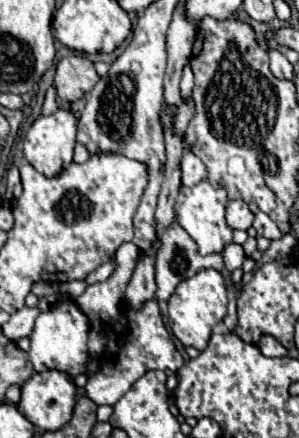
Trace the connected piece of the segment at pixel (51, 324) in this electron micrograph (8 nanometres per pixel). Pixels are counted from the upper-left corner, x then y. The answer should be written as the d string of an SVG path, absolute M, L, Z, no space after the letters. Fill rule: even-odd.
M61 301L53 305L49 311L41 313L35 319L35 329L31 335L29 361L35 371L57 369L67 373L69 377L77 377L85 373L85 363L89 359L87 351L87 335L89 335L89 319L77 307L75 301Z

